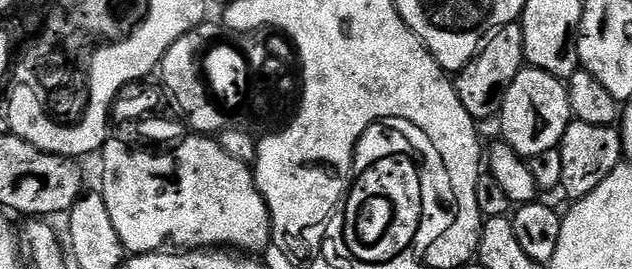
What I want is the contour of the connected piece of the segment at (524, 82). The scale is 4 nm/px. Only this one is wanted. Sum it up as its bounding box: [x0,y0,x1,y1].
[501,67,571,159]

